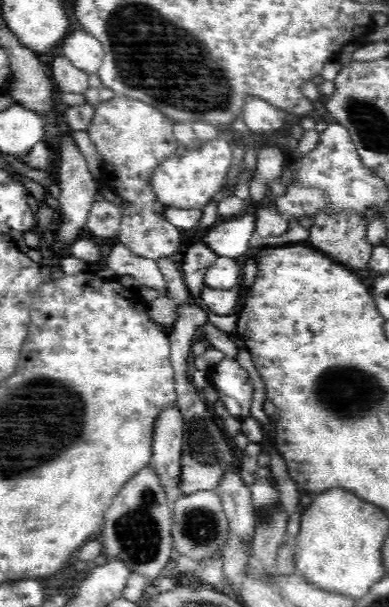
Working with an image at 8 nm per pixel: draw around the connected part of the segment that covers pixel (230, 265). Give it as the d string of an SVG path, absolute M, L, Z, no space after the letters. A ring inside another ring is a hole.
M218 257L215 264L208 268L203 275L203 288L227 292L238 286L240 279L239 259Z

